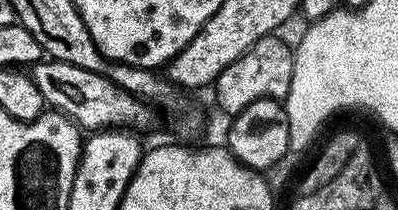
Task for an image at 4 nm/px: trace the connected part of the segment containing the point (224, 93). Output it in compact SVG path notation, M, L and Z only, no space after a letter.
M280 35L264 36L251 46L223 74L219 74L215 91L217 91L217 104L228 114L236 114L247 110L251 102L259 102L259 98L271 98L284 101L291 86L291 74L293 73L294 49L285 40L280 40Z

